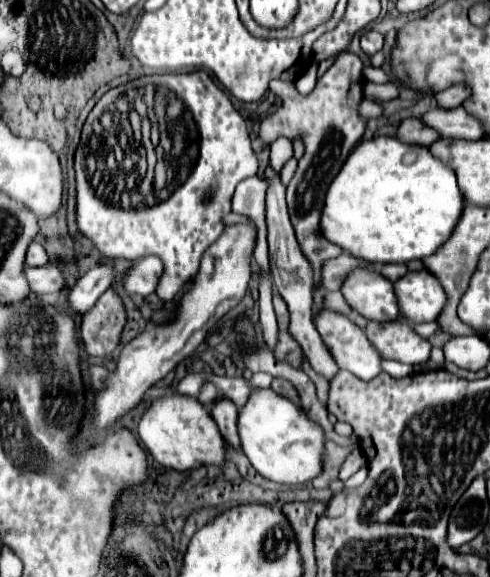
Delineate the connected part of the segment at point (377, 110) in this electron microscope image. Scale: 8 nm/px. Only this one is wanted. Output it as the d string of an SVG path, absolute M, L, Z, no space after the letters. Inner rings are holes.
M365 99L360 104L360 115L364 117L364 119L368 120L371 117L380 117L383 115L383 106L378 102Z

